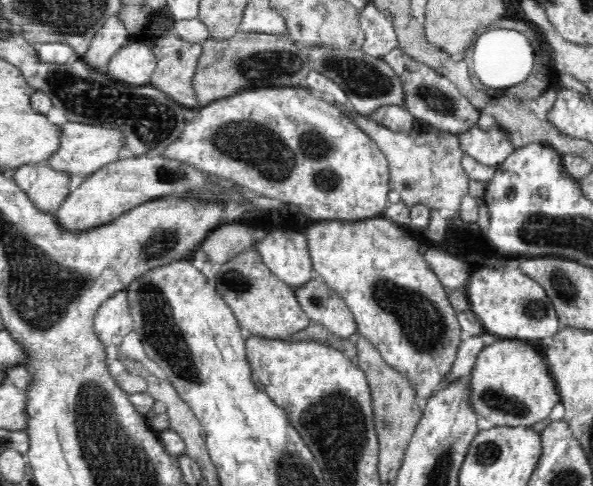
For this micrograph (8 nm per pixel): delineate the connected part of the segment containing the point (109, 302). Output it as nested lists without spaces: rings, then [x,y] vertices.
[[[126,290],[114,293],[98,307],[93,327],[105,348],[120,344],[124,336],[133,330],[133,314]]]

